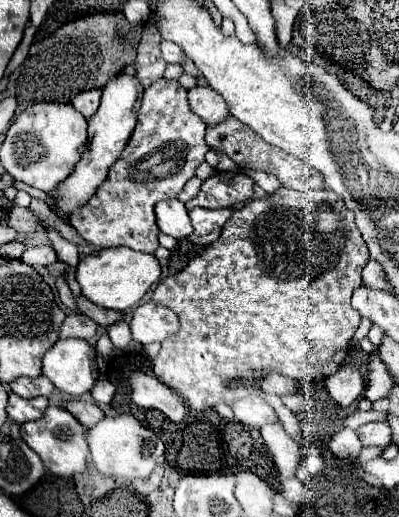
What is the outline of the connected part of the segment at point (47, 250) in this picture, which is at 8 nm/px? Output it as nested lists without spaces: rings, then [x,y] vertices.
[[[34,246],[34,248],[28,248],[22,254],[22,260],[26,260],[32,266],[50,266],[58,258],[56,258],[56,252],[50,246]]]

